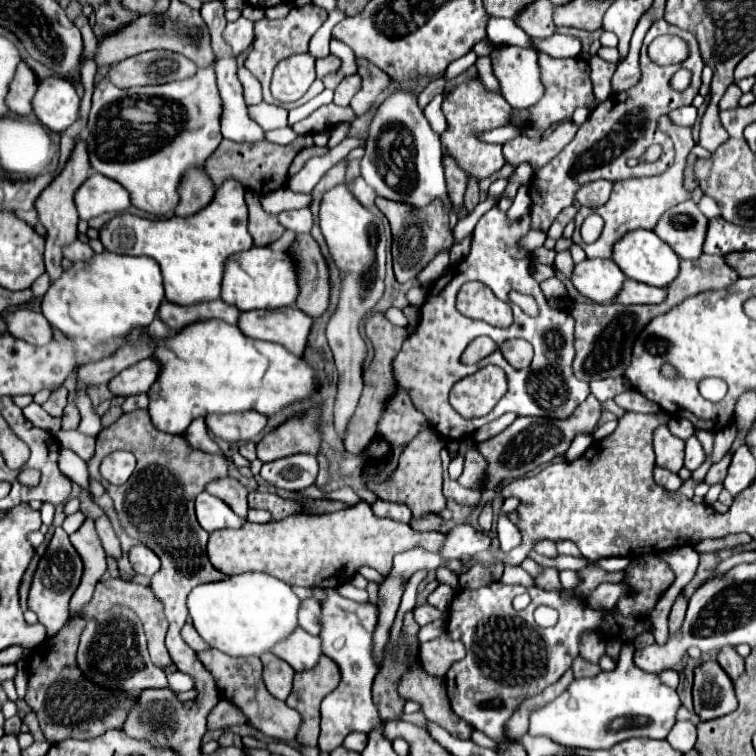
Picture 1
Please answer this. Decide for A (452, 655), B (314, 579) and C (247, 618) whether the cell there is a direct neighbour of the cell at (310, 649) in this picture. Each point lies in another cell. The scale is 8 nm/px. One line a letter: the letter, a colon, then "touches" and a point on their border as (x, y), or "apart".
A: apart
B: apart
C: touches (284, 639)

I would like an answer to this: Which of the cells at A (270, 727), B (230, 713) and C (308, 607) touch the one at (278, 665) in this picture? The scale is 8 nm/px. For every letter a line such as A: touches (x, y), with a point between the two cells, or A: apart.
A: touches (266, 685)
B: apart
C: apart

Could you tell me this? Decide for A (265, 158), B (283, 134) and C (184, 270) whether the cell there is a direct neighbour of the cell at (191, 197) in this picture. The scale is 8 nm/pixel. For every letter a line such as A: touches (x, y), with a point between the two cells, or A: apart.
A: touches (209, 178)
B: apart
C: touches (198, 211)

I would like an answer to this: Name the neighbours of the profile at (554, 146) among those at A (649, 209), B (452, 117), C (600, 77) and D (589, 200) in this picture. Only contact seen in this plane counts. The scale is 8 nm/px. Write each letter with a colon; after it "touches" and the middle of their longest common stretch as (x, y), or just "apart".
A: apart
B: touches (502, 154)
C: apart
D: apart

